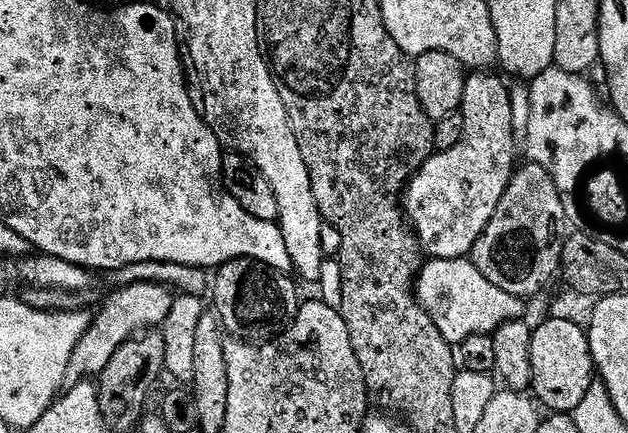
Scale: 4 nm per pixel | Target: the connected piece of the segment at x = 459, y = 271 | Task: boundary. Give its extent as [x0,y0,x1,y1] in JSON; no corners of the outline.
[415,257,526,347]

